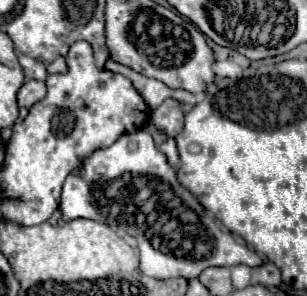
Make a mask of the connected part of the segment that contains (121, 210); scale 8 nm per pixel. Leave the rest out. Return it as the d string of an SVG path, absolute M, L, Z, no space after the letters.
M146 130L120 136L110 148L94 152L78 172L72 172L64 182L64 200L60 198L60 210L64 220L90 218L108 226L112 224L112 220L122 220L120 224L126 234L132 234L138 240L140 270L150 278L184 276L186 280L190 280L198 278L200 272L210 266L260 266L264 262L254 250L238 244L232 236L228 236L228 232L224 232L212 218L206 216L206 210L196 200L196 196L192 196L192 192L180 186L176 170L168 164L166 156L154 146L154 140Z

